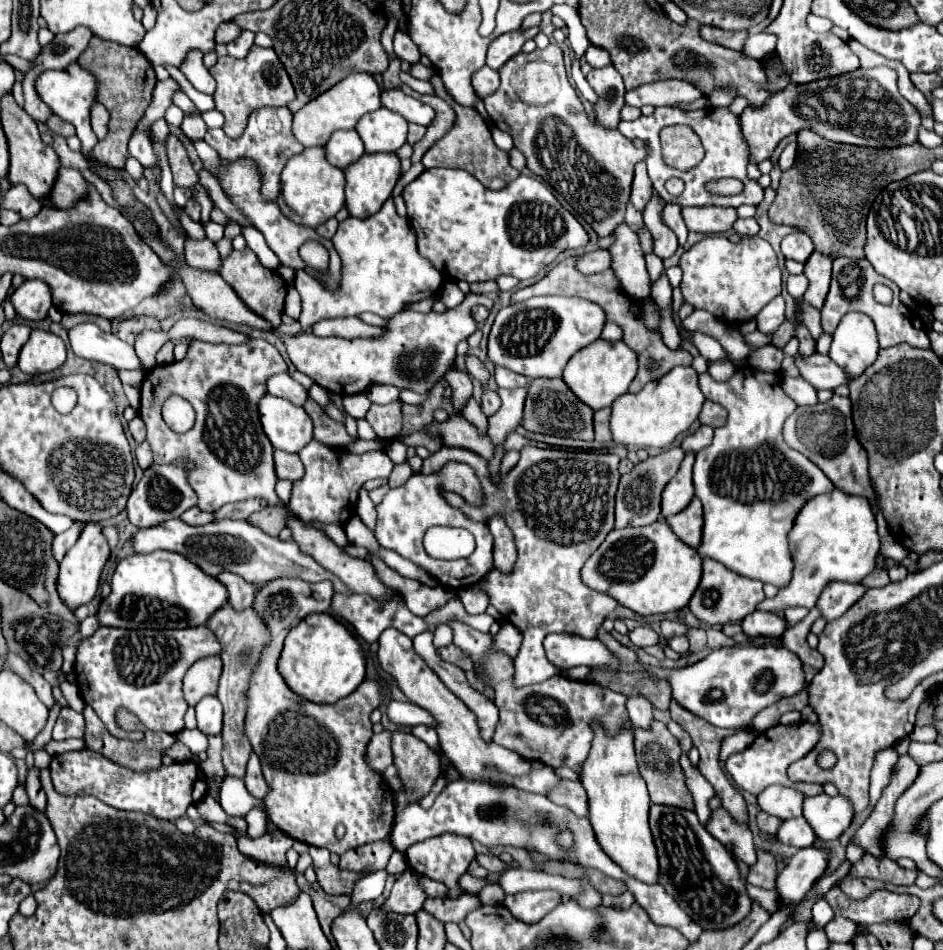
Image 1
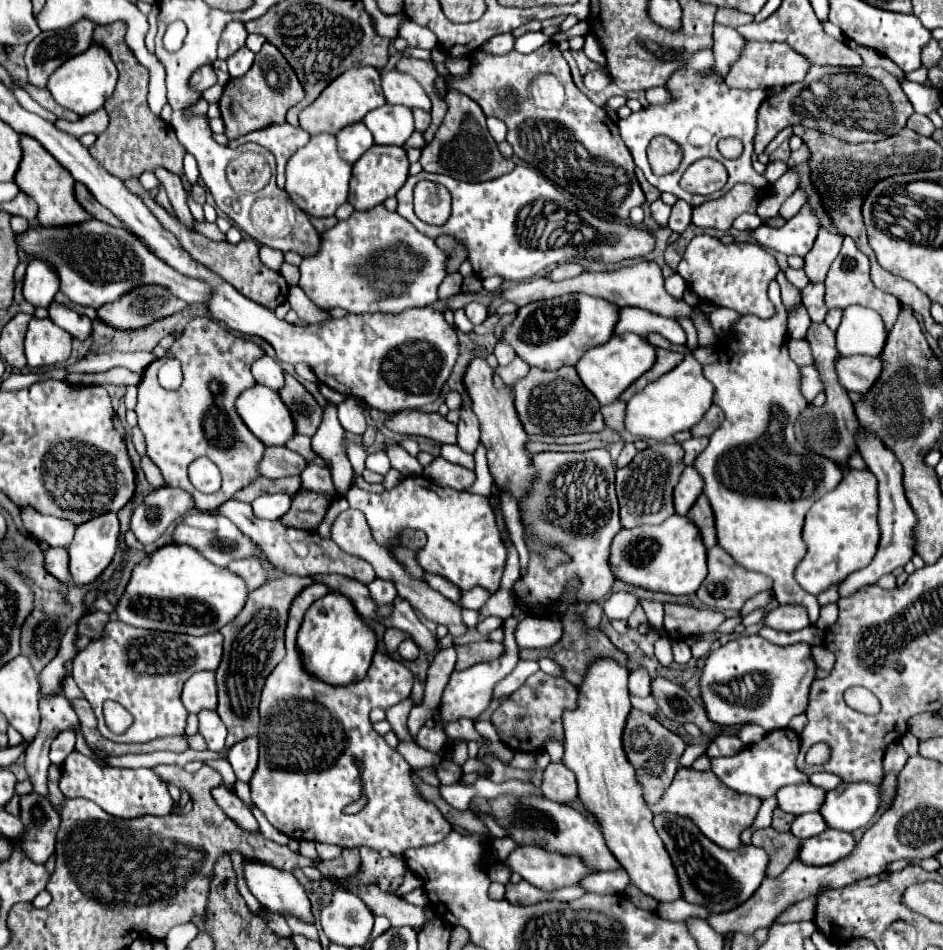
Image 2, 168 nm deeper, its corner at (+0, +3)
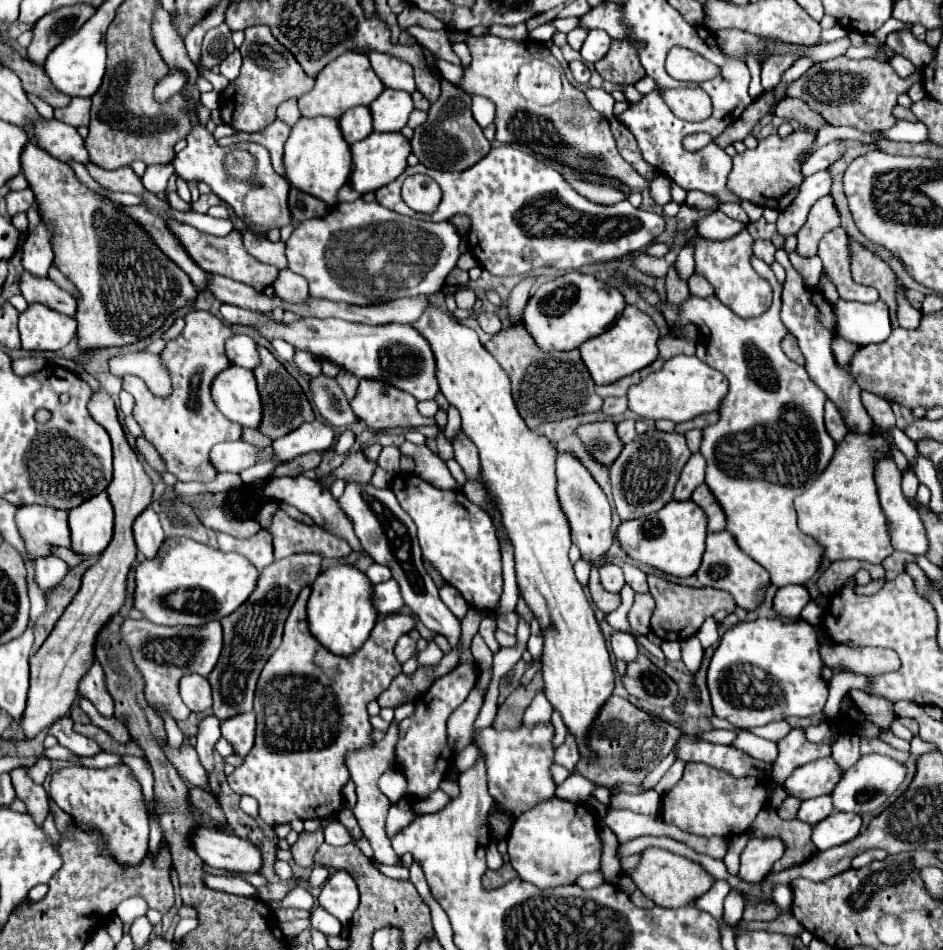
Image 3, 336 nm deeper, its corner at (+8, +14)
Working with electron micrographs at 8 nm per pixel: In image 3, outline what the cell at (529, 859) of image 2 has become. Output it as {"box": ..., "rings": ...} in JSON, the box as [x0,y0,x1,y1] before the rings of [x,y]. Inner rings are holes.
{"box":[507,798,603,888],"rings":[[[561,798],[543,802],[515,818],[507,836],[509,862],[519,878],[539,888],[575,884],[585,872],[601,868],[603,844],[599,838],[599,816],[587,804],[573,804]]]}

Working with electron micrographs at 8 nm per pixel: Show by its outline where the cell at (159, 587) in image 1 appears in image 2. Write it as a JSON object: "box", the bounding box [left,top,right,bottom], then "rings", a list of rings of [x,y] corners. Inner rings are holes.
{"box":[115,545,247,635],"rings":[[[165,545],[133,567],[131,579],[115,605],[119,621],[157,631],[205,635],[219,631],[243,609],[247,587],[241,577],[201,557],[189,545]]]}

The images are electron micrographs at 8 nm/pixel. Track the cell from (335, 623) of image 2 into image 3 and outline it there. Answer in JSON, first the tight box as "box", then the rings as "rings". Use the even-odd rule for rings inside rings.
{"box":[307,564,377,656],"rings":[[[351,564],[333,566],[321,572],[313,582],[307,616],[313,636],[327,650],[339,656],[349,656],[363,646],[377,622],[377,608],[373,606],[373,584],[359,568]]]}

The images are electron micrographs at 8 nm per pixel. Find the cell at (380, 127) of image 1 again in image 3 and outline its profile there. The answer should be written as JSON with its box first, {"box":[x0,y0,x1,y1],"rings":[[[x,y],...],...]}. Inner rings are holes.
{"box":[371,88,415,132],"rings":[[[385,88],[383,94],[371,104],[373,126],[377,132],[399,132],[407,124],[413,110],[415,106],[409,92]]]}

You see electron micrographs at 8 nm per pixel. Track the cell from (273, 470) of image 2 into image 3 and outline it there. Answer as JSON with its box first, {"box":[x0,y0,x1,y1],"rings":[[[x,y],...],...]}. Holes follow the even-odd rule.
{"box":[209,440,271,474],"rings":[[[237,440],[237,442],[223,442],[223,444],[213,446],[213,450],[209,452],[209,462],[219,474],[223,472],[239,474],[241,470],[261,460],[267,460],[269,454],[271,454],[271,446],[265,452],[257,452],[255,446]]]}

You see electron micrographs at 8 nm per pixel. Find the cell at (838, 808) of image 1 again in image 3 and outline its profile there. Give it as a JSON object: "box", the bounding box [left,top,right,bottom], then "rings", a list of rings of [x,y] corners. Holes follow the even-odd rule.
{"box":[831,754,907,812],"rings":[[[867,754],[861,756],[857,760],[857,764],[853,764],[841,778],[841,782],[835,786],[835,790],[831,792],[833,798],[833,806],[839,812],[873,812],[879,806],[885,804],[885,800],[897,792],[897,788],[903,784],[907,774],[905,764],[889,758],[889,756],[881,756],[881,754]]]}

